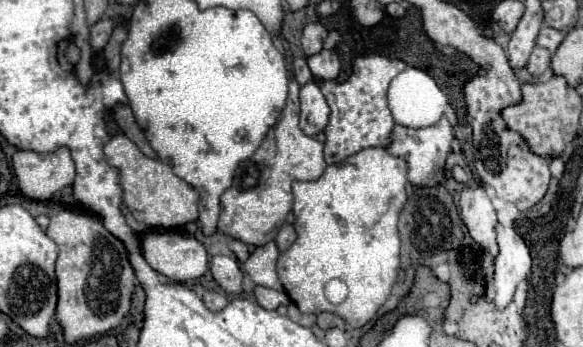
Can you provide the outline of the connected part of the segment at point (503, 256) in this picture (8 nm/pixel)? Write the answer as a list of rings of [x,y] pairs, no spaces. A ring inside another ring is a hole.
[[[497,226],[497,242],[499,242],[499,256],[495,260],[495,276],[491,286],[491,302],[497,310],[507,308],[513,300],[513,294],[531,270],[531,256],[525,240],[513,230]]]

